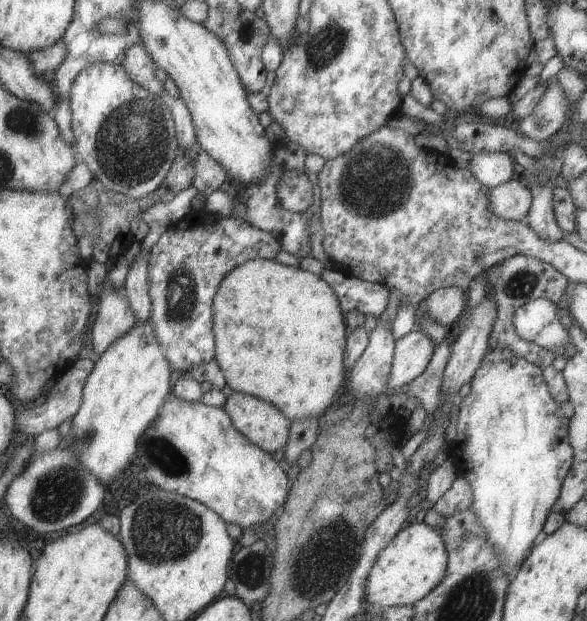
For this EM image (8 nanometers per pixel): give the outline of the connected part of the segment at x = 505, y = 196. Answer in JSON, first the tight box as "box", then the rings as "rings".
{"box":[489,179,532,222],"rings":[[[522,179],[489,188],[489,208],[503,220],[526,222],[532,201],[531,190]]]}

